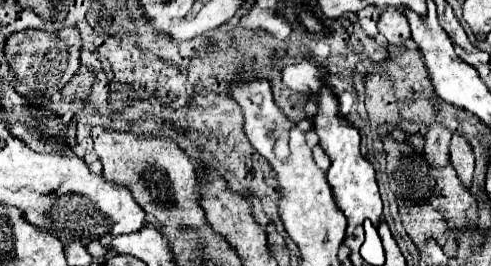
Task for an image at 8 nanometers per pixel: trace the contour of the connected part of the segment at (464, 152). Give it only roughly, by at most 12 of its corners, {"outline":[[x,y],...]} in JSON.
{"outline":[[452,135],[450,161],[468,187],[474,173],[470,143]]}

